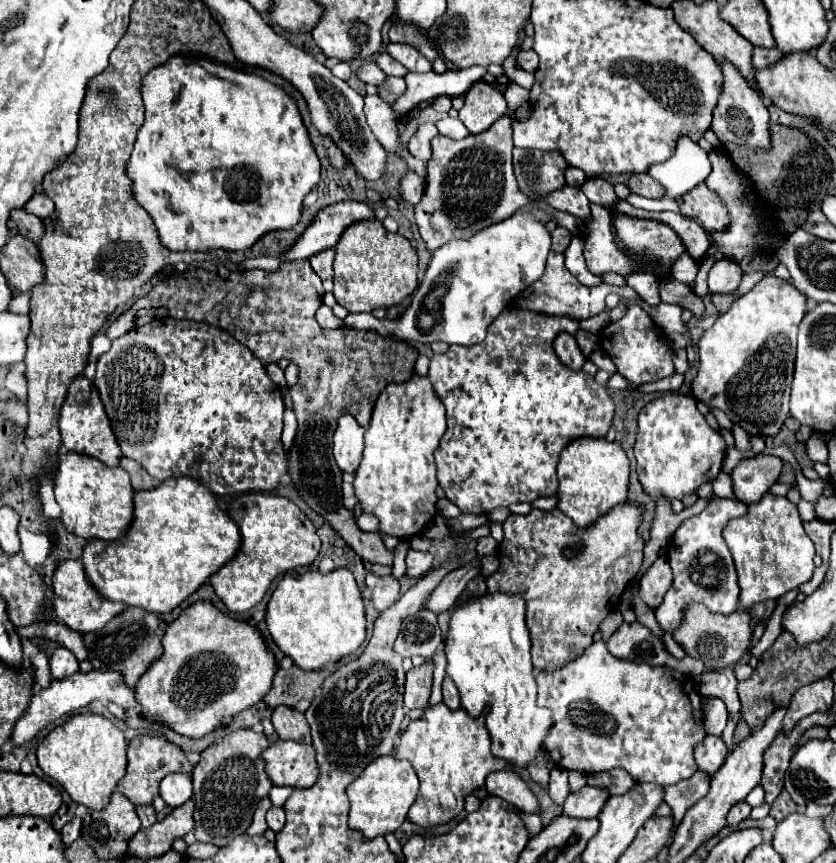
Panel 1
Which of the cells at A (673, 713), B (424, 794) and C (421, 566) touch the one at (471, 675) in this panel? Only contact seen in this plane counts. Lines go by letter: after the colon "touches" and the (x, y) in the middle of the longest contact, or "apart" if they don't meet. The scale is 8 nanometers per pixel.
A: touches (544, 707)
B: touches (488, 733)
C: apart

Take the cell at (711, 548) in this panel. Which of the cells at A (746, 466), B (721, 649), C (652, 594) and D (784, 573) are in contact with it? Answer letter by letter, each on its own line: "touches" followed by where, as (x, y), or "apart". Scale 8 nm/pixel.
A: touches (740, 500)
B: touches (707, 608)
C: touches (671, 583)
D: touches (731, 554)

